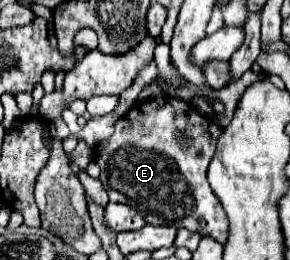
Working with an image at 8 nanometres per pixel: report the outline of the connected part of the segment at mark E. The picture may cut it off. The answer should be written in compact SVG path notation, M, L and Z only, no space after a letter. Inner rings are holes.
M159 95L149 101L139 101L115 123L115 133L95 147L95 161L101 165L99 181L109 193L109 201L125 203L137 209L149 225L173 225L177 229L187 227L189 231L197 231L199 235L211 235L219 243L225 243L225 211L207 183L207 167L213 159L215 145L221 133L223 129L217 123L197 113L195 107L183 99ZM177 133L185 133L189 137L189 147L177 143Z

